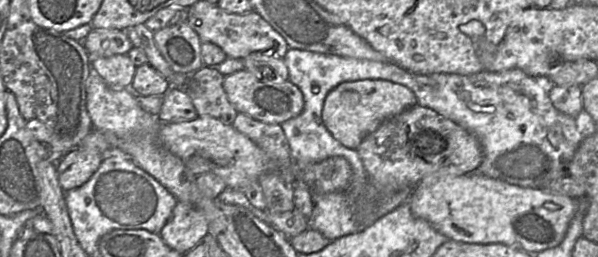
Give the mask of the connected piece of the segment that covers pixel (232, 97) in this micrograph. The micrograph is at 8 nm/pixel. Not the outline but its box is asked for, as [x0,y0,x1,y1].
[223,70,304,124]

